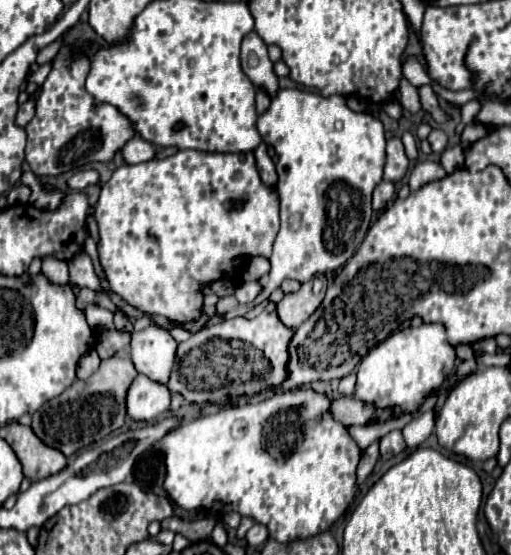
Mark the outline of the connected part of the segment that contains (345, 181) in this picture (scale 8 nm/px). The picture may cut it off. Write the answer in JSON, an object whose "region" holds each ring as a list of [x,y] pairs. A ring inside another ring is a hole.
{"region":[[[279,89],[277,95],[271,99],[271,105],[265,113],[259,115],[257,119],[257,129],[263,137],[263,141],[267,145],[271,145],[277,153],[277,175],[279,175],[279,181],[277,181],[277,191],[279,191],[279,199],[281,199],[281,229],[277,233],[277,239],[275,239],[275,245],[273,245],[273,255],[271,255],[271,271],[265,279],[260,279],[263,285],[263,291],[252,303],[241,305],[236,297],[235,293],[231,297],[225,297],[220,299],[216,305],[217,313],[222,314],[226,320],[234,317],[244,317],[251,319],[258,314],[260,305],[269,298],[271,293],[275,289],[280,288],[283,279],[295,279],[299,283],[307,283],[315,273],[327,273],[327,271],[335,271],[339,269],[341,265],[347,263],[347,259],[353,257],[353,253],[357,251],[357,247],[361,245],[361,241],[365,239],[367,231],[369,231],[369,223],[371,223],[371,215],[373,215],[373,209],[371,209],[371,193],[373,193],[373,187],[377,183],[381,183],[383,179],[383,165],[385,165],[385,131],[383,131],[383,125],[377,117],[373,115],[365,115],[365,113],[355,113],[347,107],[345,103],[345,97],[341,95],[331,95],[331,97],[321,97],[319,93],[313,93],[313,91],[301,91],[301,89]],[[329,189],[333,189],[333,209],[335,209],[335,215],[327,213],[327,201],[329,201]]]}

